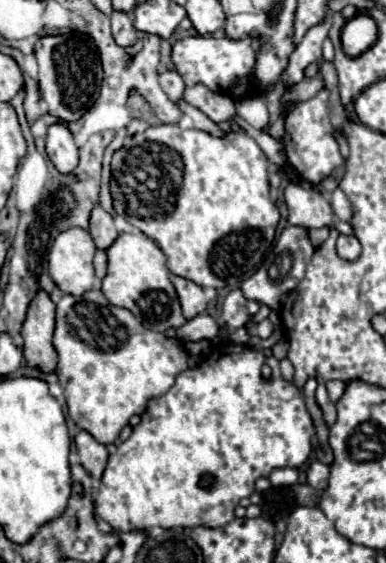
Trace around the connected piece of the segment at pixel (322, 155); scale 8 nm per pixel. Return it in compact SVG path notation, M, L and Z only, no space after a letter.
M322 89L314 99L304 101L296 109L292 109L286 117L286 135L282 137L288 165L292 165L292 169L302 179L314 185L324 181L338 165L344 163L338 149L338 141L334 137L330 115L328 115L328 97L330 97L328 89Z

